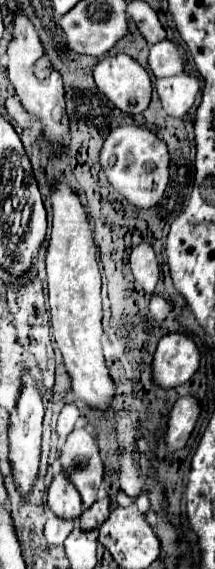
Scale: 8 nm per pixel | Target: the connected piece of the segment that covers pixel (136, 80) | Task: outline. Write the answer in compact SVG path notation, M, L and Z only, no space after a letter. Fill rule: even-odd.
M125 53L101 59L93 69L93 79L99 91L125 113L143 113L151 103L149 73Z

